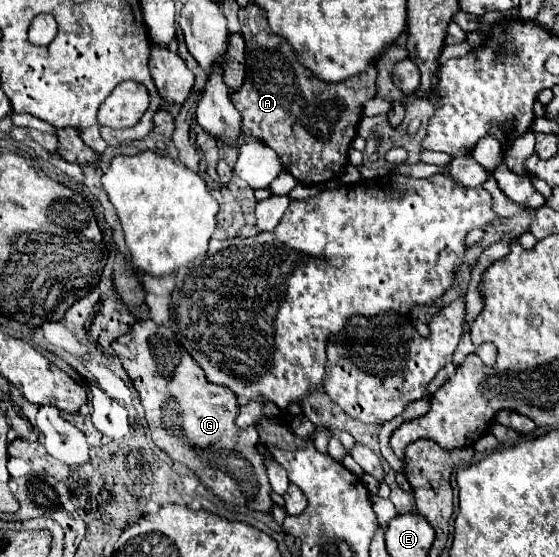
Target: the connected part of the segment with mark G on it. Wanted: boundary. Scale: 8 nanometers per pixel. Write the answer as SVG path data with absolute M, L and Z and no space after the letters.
M151 319L149 327L131 327L131 331L117 337L111 347L139 393L155 445L171 459L185 463L227 503L241 505L241 501L245 501L251 509L271 511L271 485L263 459L255 449L259 433L255 427L235 427L239 403L233 391L209 383L197 361L177 343L173 331Z

